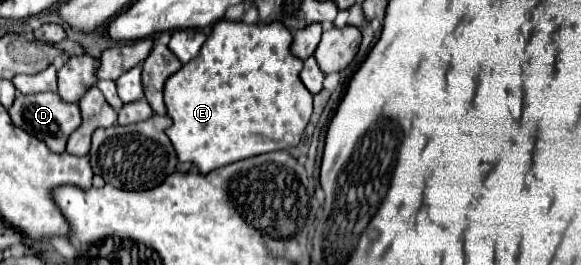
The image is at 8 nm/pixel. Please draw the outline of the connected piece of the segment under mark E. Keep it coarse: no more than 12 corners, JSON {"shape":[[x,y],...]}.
{"shape":[[223,19],[165,83],[201,173],[291,149],[311,117],[279,21]]}

